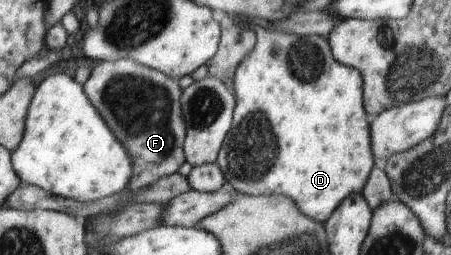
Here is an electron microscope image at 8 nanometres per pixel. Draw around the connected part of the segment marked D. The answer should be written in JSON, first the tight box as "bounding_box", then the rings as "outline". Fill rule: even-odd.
{"bounding_box":[216,26,375,223],"outline":[[[253,26],[253,30],[257,37],[255,46],[234,71],[232,124],[216,163],[237,194],[289,196],[301,214],[325,223],[341,200],[353,192],[362,192],[375,166],[370,118],[363,100],[363,77],[357,68],[345,66],[333,58],[326,37],[269,32],[261,26]],[[269,126],[273,136],[265,136],[265,128]]]}

